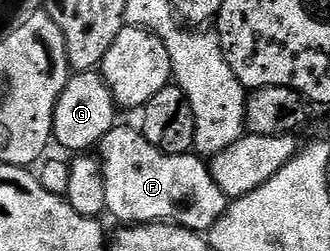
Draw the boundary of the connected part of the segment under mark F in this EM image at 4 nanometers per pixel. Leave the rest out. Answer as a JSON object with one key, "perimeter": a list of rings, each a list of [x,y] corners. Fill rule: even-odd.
{"perimeter":[[[117,124],[114,129],[106,134],[101,140],[98,147],[98,157],[104,163],[104,179],[106,180],[106,204],[108,205],[107,213],[113,214],[120,221],[120,224],[143,224],[146,222],[174,222],[185,226],[188,230],[199,230],[201,232],[211,231],[214,224],[218,224],[218,220],[227,212],[230,205],[230,199],[224,194],[222,188],[218,186],[214,176],[212,175],[211,165],[201,155],[195,152],[186,154],[167,154],[158,148],[154,148],[154,144],[150,144],[150,140],[146,140],[146,136],[139,129],[136,130],[132,126],[124,126]]]}

